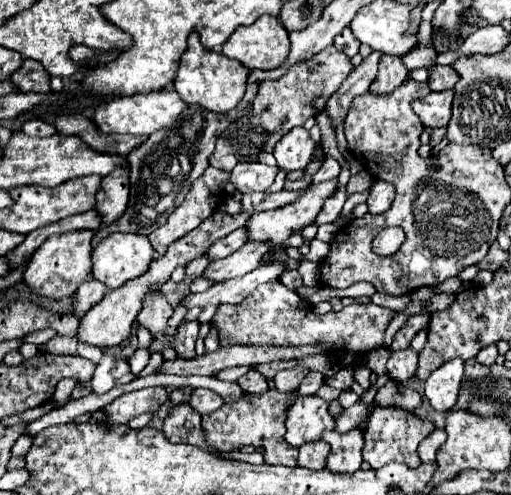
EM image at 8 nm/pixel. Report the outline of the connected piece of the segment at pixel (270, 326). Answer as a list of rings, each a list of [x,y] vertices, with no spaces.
[[[279,280],[257,286],[241,304],[223,304],[213,316],[213,324],[219,328],[221,346],[229,344],[273,344],[273,346],[299,346],[299,344],[325,344],[333,352],[363,354],[369,348],[383,344],[383,334],[393,318],[393,310],[377,304],[351,304],[341,312],[329,312],[317,316],[313,306],[299,298],[293,290],[285,288]]]

